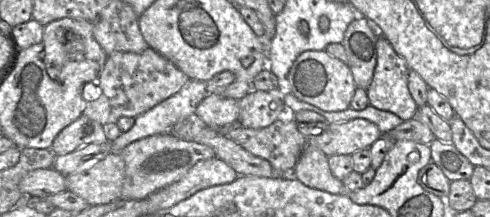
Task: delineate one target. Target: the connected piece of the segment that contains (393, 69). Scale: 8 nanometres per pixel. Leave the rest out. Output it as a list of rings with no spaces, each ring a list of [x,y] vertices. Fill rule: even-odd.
[[[379,32],[376,51],[373,79],[366,90],[369,105],[389,111],[403,121],[415,118],[418,106],[408,89],[410,69],[406,62]]]

